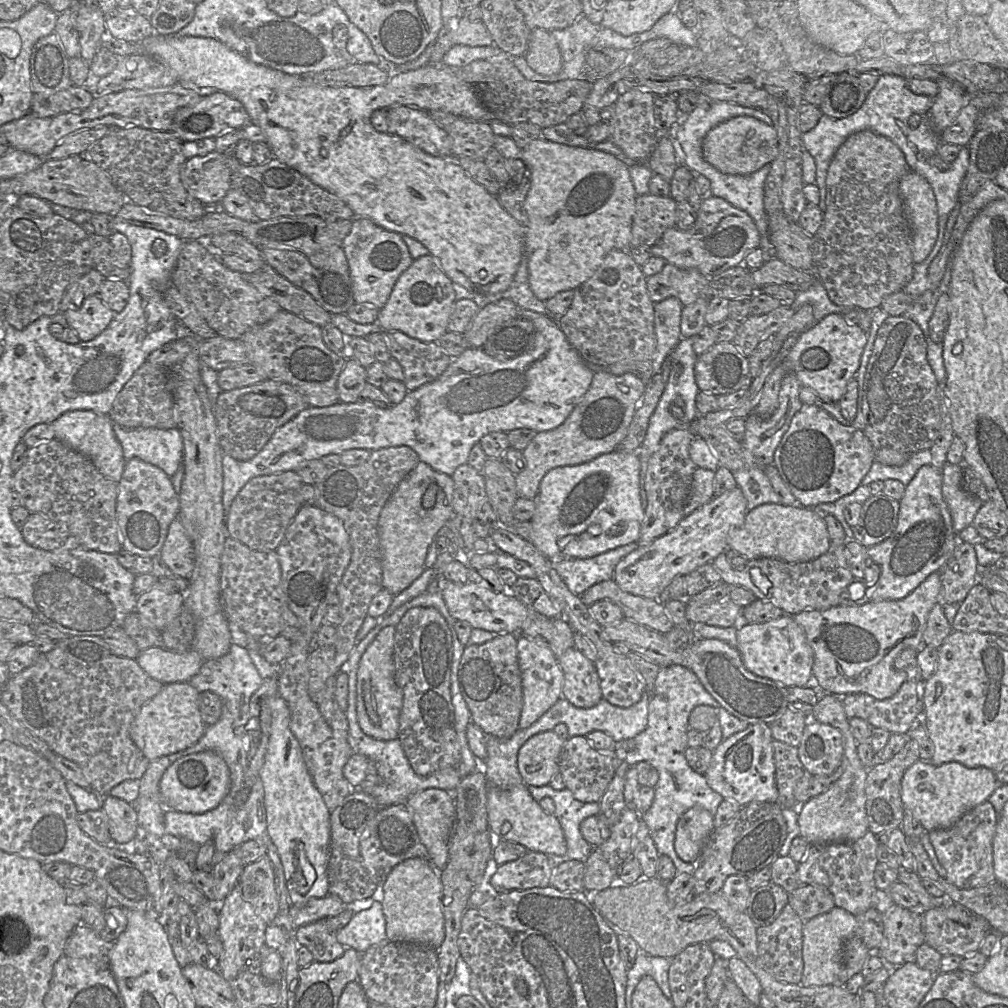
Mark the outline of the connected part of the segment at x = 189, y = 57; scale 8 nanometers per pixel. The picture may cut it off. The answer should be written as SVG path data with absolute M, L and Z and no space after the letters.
M154 33L142 42L144 55L163 61L175 70L178 83L201 91L221 91L240 101L251 123L261 128L275 158L336 195L351 208L355 217L369 218L387 231L406 234L422 243L429 254L440 260L443 271L453 283L481 296L500 295L510 287L524 255L525 228L502 207L497 196L490 194L459 166L456 158L427 154L398 135L376 131L370 122L376 110L409 106L490 123L495 119L494 115L481 103L473 87L461 79L460 68L426 64L398 73L383 85L335 88L312 84L299 75L258 65L214 38Z

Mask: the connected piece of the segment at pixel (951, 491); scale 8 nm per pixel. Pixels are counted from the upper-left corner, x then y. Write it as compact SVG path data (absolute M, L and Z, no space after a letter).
M946 462L942 469L942 495L951 517L953 528L960 533L972 524L973 519L983 502L976 496L969 494L963 486L964 465Z

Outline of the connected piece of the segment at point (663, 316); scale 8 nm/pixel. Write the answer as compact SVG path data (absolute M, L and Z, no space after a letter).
M669 297L654 304L654 325L656 334L656 351L653 360L653 372L657 373L664 360L676 348L681 336L681 316L683 306L675 297Z

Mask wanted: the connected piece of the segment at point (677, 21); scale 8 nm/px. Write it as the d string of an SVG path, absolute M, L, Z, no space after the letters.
M674 9L669 13L663 15L652 28L644 32L642 37L648 37L649 40L665 37L670 39L673 44L679 46L697 46L698 37L694 30L686 27L681 18L679 11Z

